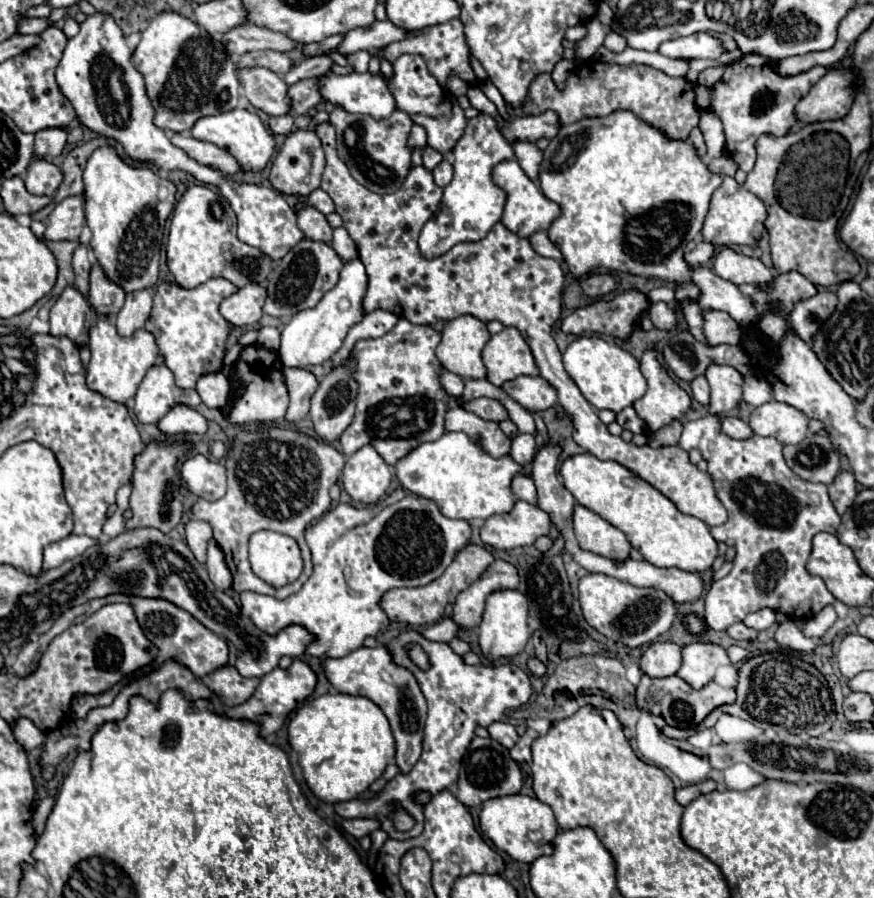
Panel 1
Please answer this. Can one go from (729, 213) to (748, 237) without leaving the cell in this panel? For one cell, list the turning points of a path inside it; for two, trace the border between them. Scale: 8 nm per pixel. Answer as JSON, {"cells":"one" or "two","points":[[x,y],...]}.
{"cells":"one","points":[[743,225]]}

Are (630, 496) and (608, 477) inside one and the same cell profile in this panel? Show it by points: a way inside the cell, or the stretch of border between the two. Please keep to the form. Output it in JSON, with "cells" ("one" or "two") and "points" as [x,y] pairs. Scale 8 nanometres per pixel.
{"cells":"one","points":[[612,491]]}

